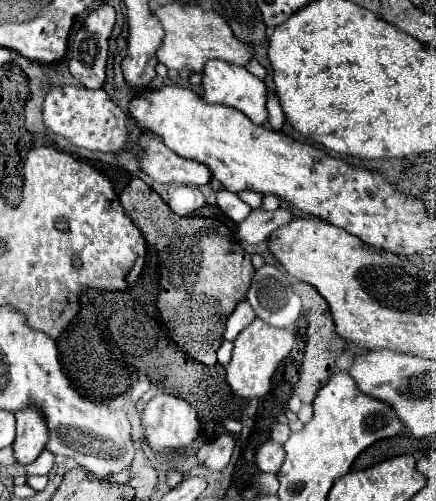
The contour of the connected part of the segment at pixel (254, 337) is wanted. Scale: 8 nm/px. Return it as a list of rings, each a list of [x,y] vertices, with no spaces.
[[[255,319],[249,327],[245,327],[237,335],[233,345],[235,345],[233,357],[231,357],[229,365],[225,367],[229,387],[241,399],[253,399],[253,397],[263,397],[271,389],[271,379],[273,379],[273,373],[277,371],[277,365],[295,347],[295,333],[291,329],[277,329],[277,327],[271,327],[271,325]]]

